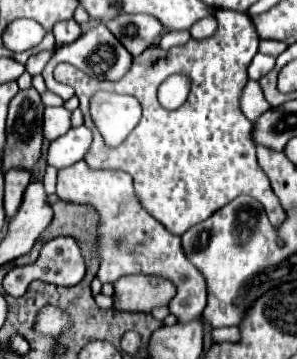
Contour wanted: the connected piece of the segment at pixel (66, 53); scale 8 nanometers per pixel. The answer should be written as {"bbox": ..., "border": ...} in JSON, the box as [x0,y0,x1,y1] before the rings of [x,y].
{"bbox":[43,23,131,99],"border":[[[99,23],[99,25],[95,25],[95,27],[91,27],[89,31],[85,31],[77,41],[73,41],[71,45],[63,45],[63,47],[59,47],[57,51],[55,51],[55,55],[51,57],[51,61],[45,65],[45,69],[43,69],[43,79],[45,79],[45,83],[47,83],[47,89],[49,91],[53,91],[53,93],[57,93],[61,99],[69,99],[73,97],[75,94],[72,87],[67,87],[67,85],[61,85],[61,83],[57,83],[55,79],[53,79],[53,69],[55,69],[55,65],[59,65],[59,63],[63,63],[63,61],[67,61],[67,63],[71,63],[71,65],[75,65],[77,69],[81,69],[81,71],[85,71],[87,75],[97,75],[99,79],[109,79],[109,81],[117,81],[117,79],[121,79],[127,71],[129,71],[129,67],[131,67],[131,53],[115,39],[115,35],[103,25],[103,23]]]}

